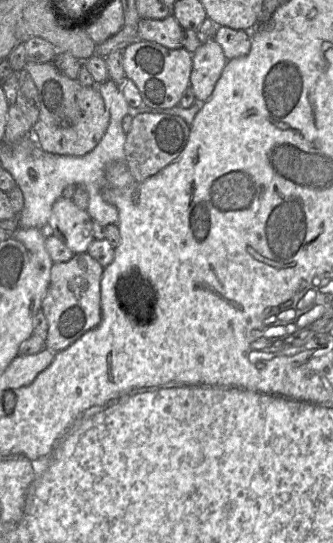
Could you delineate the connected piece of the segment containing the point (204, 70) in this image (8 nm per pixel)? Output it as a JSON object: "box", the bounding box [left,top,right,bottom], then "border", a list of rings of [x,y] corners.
{"box":[190,39,227,102],"border":[[[215,39],[202,43],[192,54],[190,87],[196,101],[206,102],[211,97],[227,61]]]}

